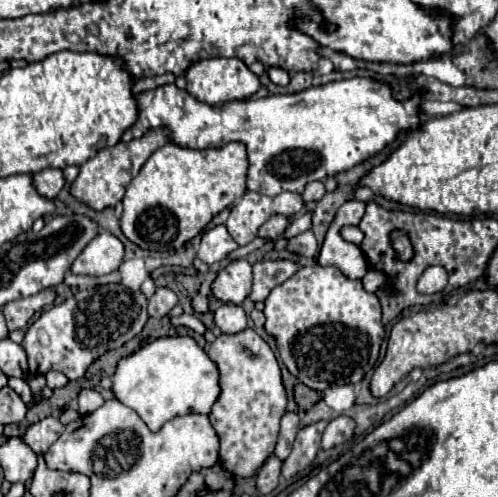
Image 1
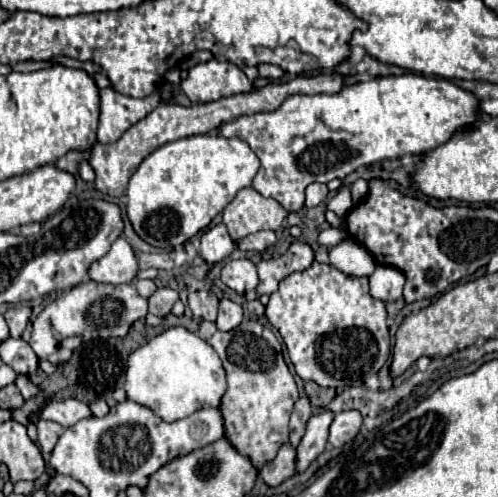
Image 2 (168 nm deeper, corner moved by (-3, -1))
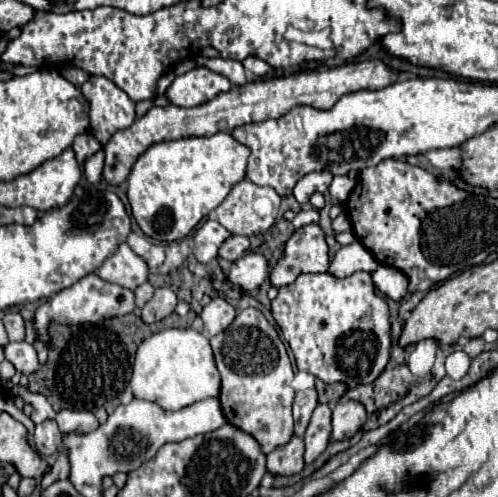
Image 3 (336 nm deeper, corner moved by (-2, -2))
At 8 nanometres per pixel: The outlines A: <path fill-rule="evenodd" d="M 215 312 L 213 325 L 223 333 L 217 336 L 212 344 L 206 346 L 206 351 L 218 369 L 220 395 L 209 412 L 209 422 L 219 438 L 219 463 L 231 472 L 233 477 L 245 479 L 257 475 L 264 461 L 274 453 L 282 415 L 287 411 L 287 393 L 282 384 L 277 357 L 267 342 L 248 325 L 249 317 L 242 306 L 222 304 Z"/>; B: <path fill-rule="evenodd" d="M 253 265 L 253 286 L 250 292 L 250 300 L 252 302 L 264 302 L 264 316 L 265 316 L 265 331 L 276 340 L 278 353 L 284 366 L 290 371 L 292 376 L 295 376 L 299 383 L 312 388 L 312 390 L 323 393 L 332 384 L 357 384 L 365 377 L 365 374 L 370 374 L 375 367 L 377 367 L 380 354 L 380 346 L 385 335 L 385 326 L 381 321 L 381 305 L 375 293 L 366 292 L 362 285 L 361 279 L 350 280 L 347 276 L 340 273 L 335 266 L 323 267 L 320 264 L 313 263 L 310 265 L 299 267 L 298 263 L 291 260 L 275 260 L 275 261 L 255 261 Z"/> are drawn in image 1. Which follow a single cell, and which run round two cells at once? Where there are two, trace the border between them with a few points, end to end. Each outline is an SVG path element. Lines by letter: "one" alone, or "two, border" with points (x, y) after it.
A: two, border (249, 326), (237, 333), (222, 333)
B: two, border (299, 268), (282, 281), (265, 298), (265, 301)

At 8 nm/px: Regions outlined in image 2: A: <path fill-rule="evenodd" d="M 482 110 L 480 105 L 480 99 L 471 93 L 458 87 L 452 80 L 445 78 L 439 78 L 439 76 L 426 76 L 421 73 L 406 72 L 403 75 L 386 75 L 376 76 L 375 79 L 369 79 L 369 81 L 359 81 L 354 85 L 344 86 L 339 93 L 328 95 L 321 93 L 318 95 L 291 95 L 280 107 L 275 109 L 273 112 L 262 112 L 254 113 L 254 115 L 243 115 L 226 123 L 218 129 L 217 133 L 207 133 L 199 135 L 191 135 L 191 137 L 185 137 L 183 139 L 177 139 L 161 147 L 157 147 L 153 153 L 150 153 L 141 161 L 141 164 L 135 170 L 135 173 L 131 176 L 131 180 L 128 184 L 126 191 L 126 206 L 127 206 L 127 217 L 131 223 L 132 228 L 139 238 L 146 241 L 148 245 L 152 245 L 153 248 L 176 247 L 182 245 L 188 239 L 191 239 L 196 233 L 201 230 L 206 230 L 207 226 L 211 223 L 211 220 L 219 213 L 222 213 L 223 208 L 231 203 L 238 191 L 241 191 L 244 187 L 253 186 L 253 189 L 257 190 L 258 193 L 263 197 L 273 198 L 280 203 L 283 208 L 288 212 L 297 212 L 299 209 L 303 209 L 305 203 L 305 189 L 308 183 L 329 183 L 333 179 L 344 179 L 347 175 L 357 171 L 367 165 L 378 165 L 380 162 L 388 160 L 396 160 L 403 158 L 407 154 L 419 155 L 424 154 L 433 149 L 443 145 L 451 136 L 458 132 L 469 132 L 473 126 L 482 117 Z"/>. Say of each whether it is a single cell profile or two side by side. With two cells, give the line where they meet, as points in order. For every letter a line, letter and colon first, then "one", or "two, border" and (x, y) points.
A: two, border (216, 133), (240, 138), (256, 156), (259, 165), (252, 185)

